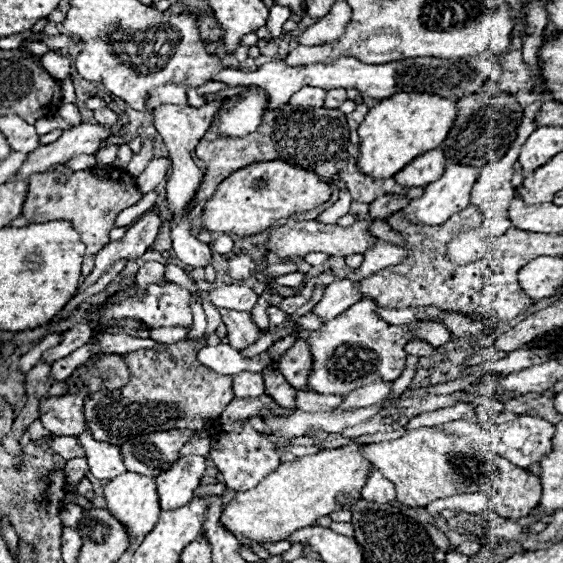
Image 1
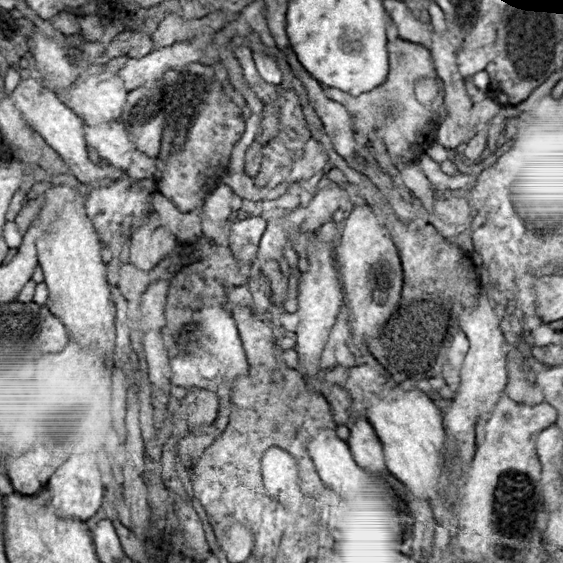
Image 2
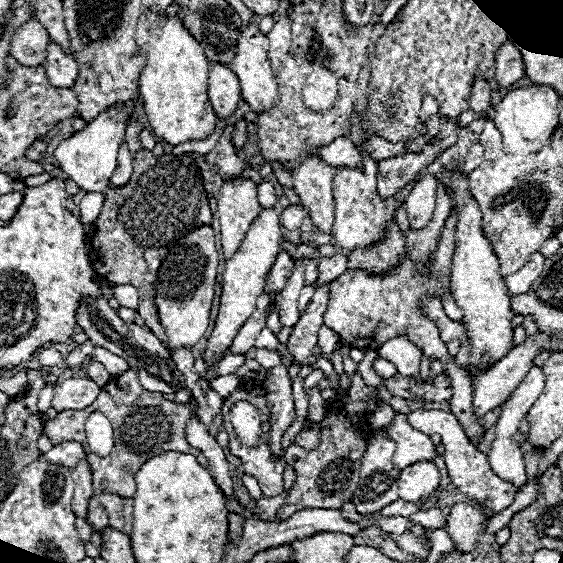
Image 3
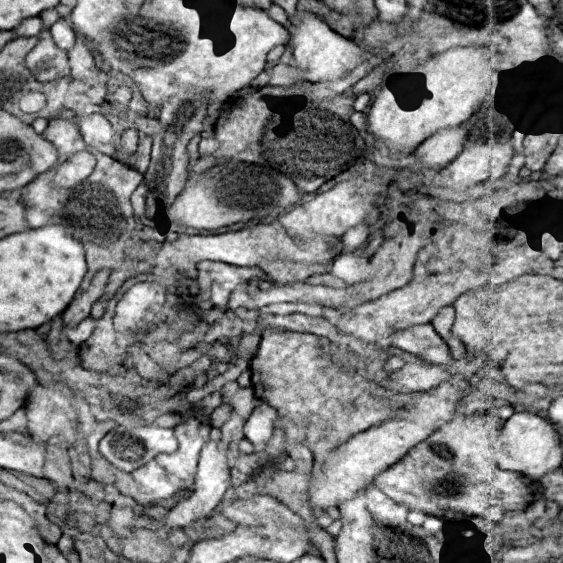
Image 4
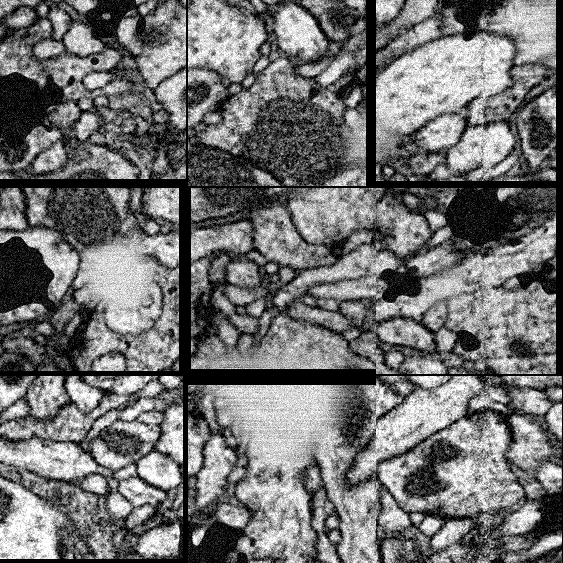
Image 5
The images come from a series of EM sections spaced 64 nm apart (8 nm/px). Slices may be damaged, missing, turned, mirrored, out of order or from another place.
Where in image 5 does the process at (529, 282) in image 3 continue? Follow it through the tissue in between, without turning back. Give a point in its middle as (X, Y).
(394, 522)

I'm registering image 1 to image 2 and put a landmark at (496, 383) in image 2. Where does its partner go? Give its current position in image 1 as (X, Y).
(338, 51)

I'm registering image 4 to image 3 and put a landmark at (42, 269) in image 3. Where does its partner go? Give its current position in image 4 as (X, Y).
(200, 56)

